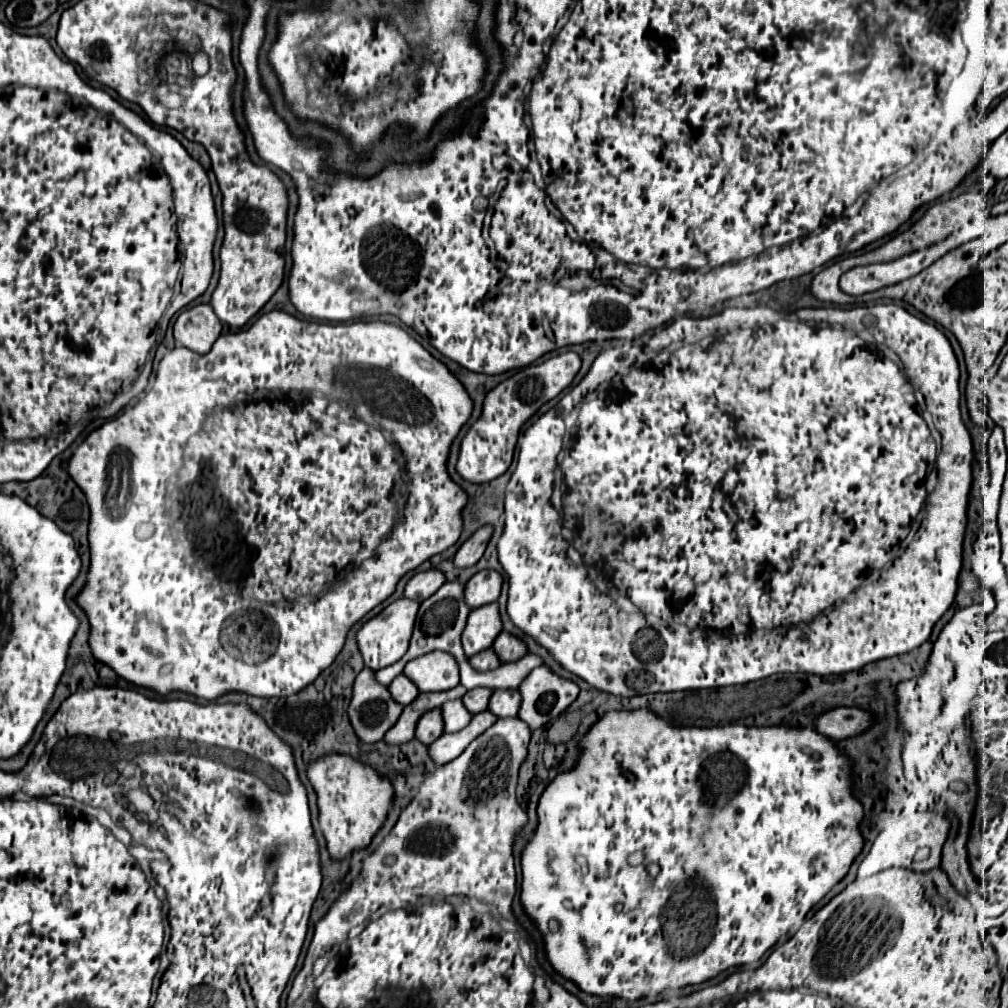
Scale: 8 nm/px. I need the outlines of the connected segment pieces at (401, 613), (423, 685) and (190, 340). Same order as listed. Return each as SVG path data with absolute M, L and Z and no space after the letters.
M398 599L358 629L356 643L358 643L358 649L362 653L364 665L368 669L378 671L382 667L388 667L388 665L396 663L406 653L408 641L412 635L412 627L414 627L414 619L416 619L416 611L418 611L418 605L412 599Z
M442 651L426 653L406 663L404 675L418 687L418 691L448 691L460 683L458 665L452 655Z
M202 303L182 311L174 323L174 339L194 353L208 353L222 331L222 323L212 307Z

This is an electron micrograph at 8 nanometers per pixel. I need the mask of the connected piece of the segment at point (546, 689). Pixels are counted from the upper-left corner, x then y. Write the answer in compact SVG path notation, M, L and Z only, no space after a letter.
M540 665L520 683L522 695L518 719L522 719L532 731L544 727L578 697L578 685L574 681L554 675L548 667Z

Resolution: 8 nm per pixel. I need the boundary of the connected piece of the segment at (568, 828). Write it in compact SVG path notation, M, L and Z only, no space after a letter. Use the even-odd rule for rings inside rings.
M638 709L638 711L630 711L630 713L610 711L610 715L604 715L586 733L586 751L582 751L582 763L578 763L578 767L574 771L558 775L558 779L554 779L554 783L550 783L548 789L542 793L540 803L538 803L538 829L534 833L534 837L530 839L530 843L526 845L524 853L522 853L522 895L520 895L520 899L522 899L522 905L524 905L526 913L534 919L534 923L538 925L538 929L544 935L546 955L548 955L548 961L552 963L552 967L560 975L564 975L566 979L572 979L582 991L588 991L592 995L616 995L616 997L624 997L624 999L640 999L640 997L656 995L656 993L660 993L664 989L678 989L678 987L684 987L684 985L698 985L698 983L718 975L720 971L724 971L728 967L756 963L784 933L788 933L788 929L792 925L800 923L806 917L806 913L848 873L854 857L862 849L862 835L858 831L858 823L860 823L864 811L862 811L862 805L850 793L850 769L848 769L848 763L850 761L836 751L836 747L834 747L834 743L830 739L822 739L822 735L814 735L814 731L810 731L810 727L806 727L806 729L788 729L788 727L742 727L742 725L738 725L738 727L710 727L710 729L696 729L696 727L676 729L669 719L661 718L658 715L646 715L646 709ZM706 763L708 763L708 773L706 773L706 785L704 785L702 783L702 773L704 773L704 765ZM706 795L718 797L718 807L714 807L712 801ZM634 851L642 851L644 853L644 863L640 867L632 867L628 863L628 855L632 855ZM650 863L658 863L660 865L660 873L658 873L658 877L654 881L650 881L648 871L646 871L646 867ZM616 905L622 905L622 911L616 911Z

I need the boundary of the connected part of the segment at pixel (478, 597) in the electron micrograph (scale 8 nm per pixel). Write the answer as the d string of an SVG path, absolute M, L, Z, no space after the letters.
M480 571L476 573L464 589L464 601L470 609L494 603L502 589L502 575L498 571Z

